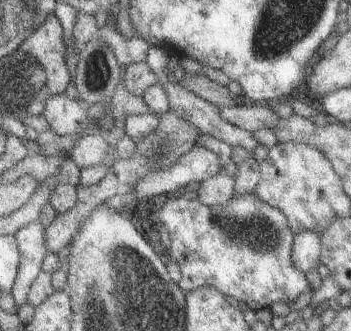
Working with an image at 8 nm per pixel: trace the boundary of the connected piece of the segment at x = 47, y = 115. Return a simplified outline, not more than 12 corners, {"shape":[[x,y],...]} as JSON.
{"shape":[[64,93],[46,98],[41,115],[56,135],[93,123],[85,106]]}

